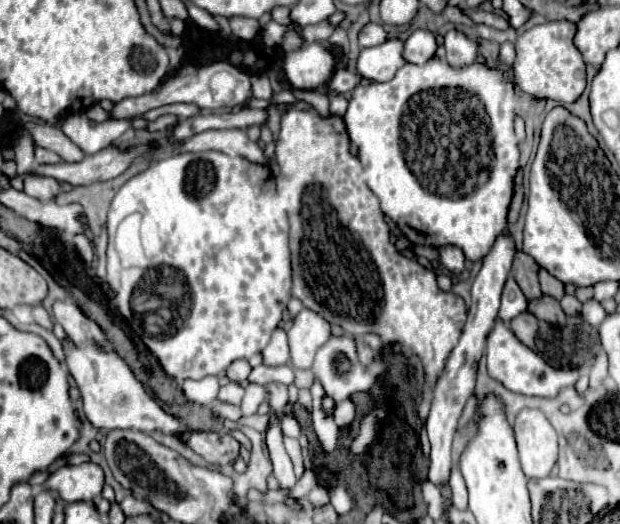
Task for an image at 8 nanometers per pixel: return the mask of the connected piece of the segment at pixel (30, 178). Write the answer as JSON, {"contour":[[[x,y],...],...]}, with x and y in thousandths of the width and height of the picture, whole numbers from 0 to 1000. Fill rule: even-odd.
{"contour":[[[40,330],[37,349],[40,349],[40,368],[63,380],[63,384],[79,384],[98,365],[95,345],[85,338],[73,338],[73,334]]]}

